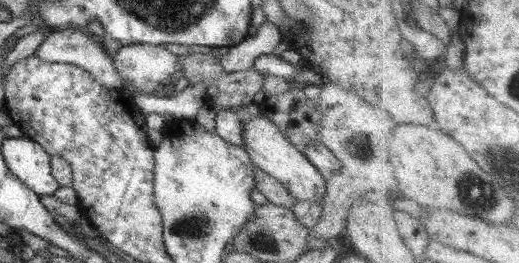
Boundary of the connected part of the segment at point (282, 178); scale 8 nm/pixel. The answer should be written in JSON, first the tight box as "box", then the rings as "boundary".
{"box":[243,112,328,202],"boundary":[[[260,112],[258,116],[250,117],[249,122],[243,123],[243,145],[253,164],[281,182],[296,201],[322,202],[328,176],[315,168],[269,117]]]}

